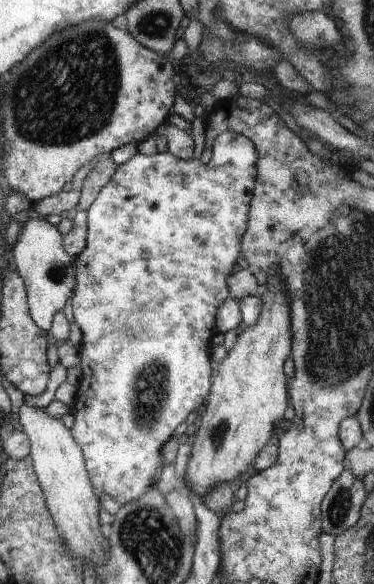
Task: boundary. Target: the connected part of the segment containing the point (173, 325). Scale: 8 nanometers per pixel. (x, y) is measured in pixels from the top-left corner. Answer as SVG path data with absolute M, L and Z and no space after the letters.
M223 131L218 134L218 137L215 138L213 142L213 156L211 161L208 164L202 163L199 159L191 158L189 160L183 160L175 158L171 153L159 153L157 152L154 155L145 155L142 153L137 153L133 155L133 158L130 158L124 165L119 165L115 174L111 177L111 180L107 183L107 186L99 192L97 200L91 204L91 208L87 211L87 248L76 256L75 261L75 274L76 274L76 283L74 288L73 296L71 297L71 306L73 308L74 318L73 321L79 326L83 335L83 342L81 346L81 351L79 352L81 358L81 372L83 372L83 381L77 386L79 394L77 395L77 400L75 400L75 406L72 410L72 413L75 418L75 424L70 430L72 432L75 442L79 445L79 448L82 450L82 455L84 458L84 463L94 490L95 496L101 498L101 496L109 495L113 500L119 502L121 506L135 500L136 498L141 498L147 490L151 490L151 486L157 485L161 472L163 470L163 454L159 454L163 450L163 445L171 438L173 435L180 433L180 430L184 427L185 418L194 410L201 407L204 403L203 400L207 398L211 388L211 376L213 376L213 367L214 364L210 360L211 345L217 341L218 335L216 333L216 320L215 314L219 310L219 306L223 304L224 300L229 298L229 286L227 286L227 276L231 274L238 266L237 260L241 256L241 242L243 242L243 234L247 232L247 219L249 218L249 204L251 204L251 198L253 198L253 191L255 188L255 182L257 182L257 150L251 140L247 140L245 136L237 134L236 132Z

